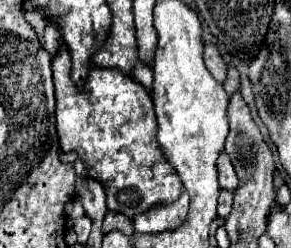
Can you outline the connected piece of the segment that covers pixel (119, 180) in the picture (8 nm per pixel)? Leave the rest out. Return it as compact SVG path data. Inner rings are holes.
M63 43L53 57L51 69L61 151L75 151L85 163L87 173L105 185L107 209L133 217L159 201L175 201L183 191L183 183L175 177L175 169L171 169L171 163L155 139L155 109L151 93L133 77L119 73L119 69L99 67L91 67L87 81L79 89L71 79L71 57Z

